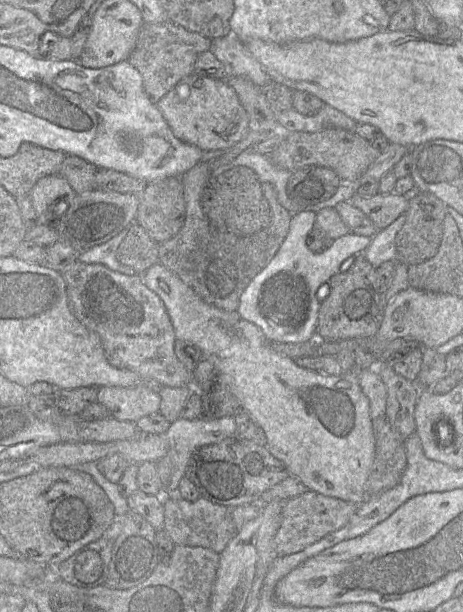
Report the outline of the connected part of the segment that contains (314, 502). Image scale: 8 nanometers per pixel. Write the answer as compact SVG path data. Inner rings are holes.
M306 490L305 493L287 500L283 505L282 520L274 544L278 556L297 553L316 543L327 534L345 526L360 503L344 501Z

